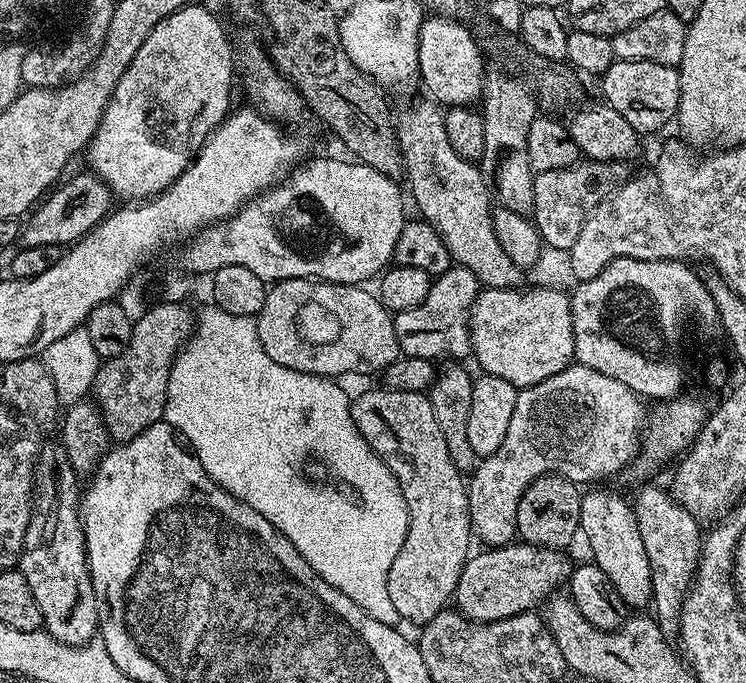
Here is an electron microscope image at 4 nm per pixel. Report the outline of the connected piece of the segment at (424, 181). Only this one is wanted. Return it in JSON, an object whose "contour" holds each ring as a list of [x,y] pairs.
{"contour":[[[435,103],[420,104],[412,108],[404,117],[395,121],[396,140],[400,144],[400,155],[403,167],[408,167],[408,180],[412,183],[412,196],[420,207],[419,215],[429,221],[444,241],[447,255],[453,256],[455,263],[462,268],[469,268],[480,279],[484,288],[515,288],[521,283],[522,270],[514,262],[510,262],[506,250],[498,242],[494,234],[491,211],[494,207],[490,195],[490,184],[482,173],[476,169],[473,161],[462,158],[454,146],[450,146],[450,138],[446,138],[444,112]]]}

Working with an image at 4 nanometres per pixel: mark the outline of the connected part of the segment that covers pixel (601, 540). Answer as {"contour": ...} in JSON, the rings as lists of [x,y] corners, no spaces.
{"contour":[[[585,491],[580,502],[580,532],[588,539],[591,559],[612,583],[613,593],[625,605],[636,608],[632,610],[647,609],[644,607],[653,603],[652,571],[650,558],[646,558],[646,546],[642,546],[642,530],[638,530],[635,507],[616,492]]]}

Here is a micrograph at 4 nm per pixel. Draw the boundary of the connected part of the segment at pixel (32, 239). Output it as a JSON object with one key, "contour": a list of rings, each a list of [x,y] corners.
{"contour":[[[85,170],[81,176],[76,176],[73,180],[63,184],[64,183],[61,183],[59,187],[23,221],[19,239],[19,243],[23,245],[23,247],[48,246],[50,244],[71,246],[75,244],[77,240],[81,240],[90,229],[97,228],[98,225],[108,217],[108,213],[113,211],[114,203],[112,204],[112,200],[114,201],[114,194],[112,190],[99,176],[93,174],[91,171]]]}

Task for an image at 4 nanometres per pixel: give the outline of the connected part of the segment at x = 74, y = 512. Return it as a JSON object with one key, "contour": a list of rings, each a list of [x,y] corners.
{"contour":[[[61,468],[60,477],[56,480],[56,505],[41,512],[39,509],[33,515],[18,570],[26,578],[34,594],[34,602],[38,602],[38,610],[42,610],[43,627],[48,635],[60,644],[83,646],[97,635],[98,605],[92,576],[88,572],[88,551],[78,492],[76,496],[78,477],[71,468]]]}

